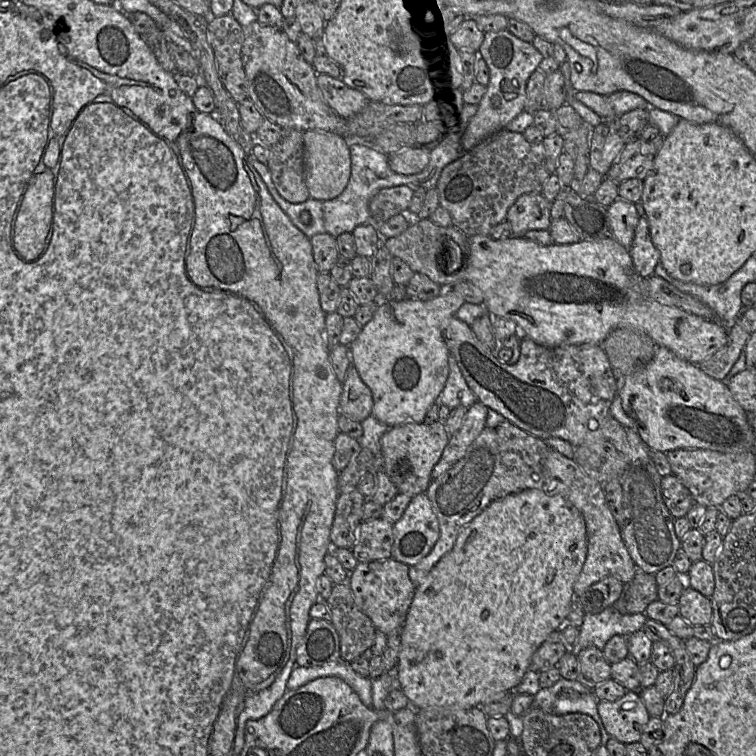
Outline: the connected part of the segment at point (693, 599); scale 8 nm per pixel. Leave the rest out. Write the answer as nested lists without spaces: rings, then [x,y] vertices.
[[[693,588],[683,590],[679,599],[679,615],[693,626],[711,625],[713,609],[710,598]]]

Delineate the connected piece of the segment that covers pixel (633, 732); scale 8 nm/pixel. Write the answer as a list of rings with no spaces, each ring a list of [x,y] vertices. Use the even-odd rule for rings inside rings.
[[[627,691],[614,702],[599,701],[598,712],[610,737],[625,745],[640,742],[642,731],[651,718],[640,691]]]

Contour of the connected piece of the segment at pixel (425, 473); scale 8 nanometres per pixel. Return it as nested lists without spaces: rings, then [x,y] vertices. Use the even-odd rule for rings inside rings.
[[[440,421],[432,424],[406,422],[390,427],[381,437],[382,470],[397,487],[400,494],[410,498],[427,490],[431,473],[439,461],[450,435]]]

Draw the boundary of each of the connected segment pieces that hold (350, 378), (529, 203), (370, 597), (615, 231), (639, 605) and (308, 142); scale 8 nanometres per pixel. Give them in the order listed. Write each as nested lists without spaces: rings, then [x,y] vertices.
[[[350,365],[342,382],[340,412],[358,422],[372,414],[373,397],[370,388],[361,379],[356,367]]]
[[[529,192],[519,196],[509,208],[506,220],[514,237],[524,237],[530,230],[549,230],[551,206],[542,193]]]
[[[392,557],[379,561],[358,562],[349,572],[347,583],[357,607],[370,618],[376,630],[386,636],[391,632],[401,631],[416,591],[409,578],[409,566]]]
[[[618,198],[608,208],[610,235],[626,249],[630,249],[640,216],[634,203]]]
[[[638,570],[629,583],[624,584],[619,599],[612,605],[621,614],[645,613],[647,607],[658,600],[655,574]]]
[[[308,130],[303,133],[304,178],[311,198],[332,200],[344,191],[351,172],[349,145],[348,139],[332,132]]]

